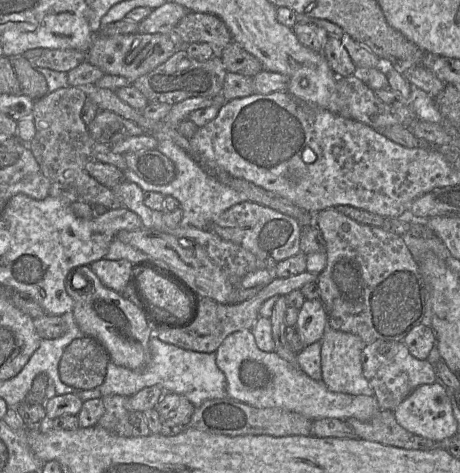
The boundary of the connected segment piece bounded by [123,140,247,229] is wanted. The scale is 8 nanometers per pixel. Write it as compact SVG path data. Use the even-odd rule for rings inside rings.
M171 140L158 141L156 148L175 165L175 178L166 185L154 185L140 178L132 170L124 170L126 180L137 184L144 192L157 192L176 198L183 211L180 225L190 225L199 229L208 229L210 223L232 206L247 201L245 194L237 192L209 175L195 159Z

